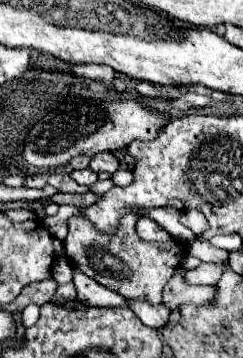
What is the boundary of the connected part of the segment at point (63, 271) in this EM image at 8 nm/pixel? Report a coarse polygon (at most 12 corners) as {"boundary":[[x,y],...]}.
{"boundary":[[65,254],[57,256],[53,280],[57,284],[73,282],[73,266]]}

